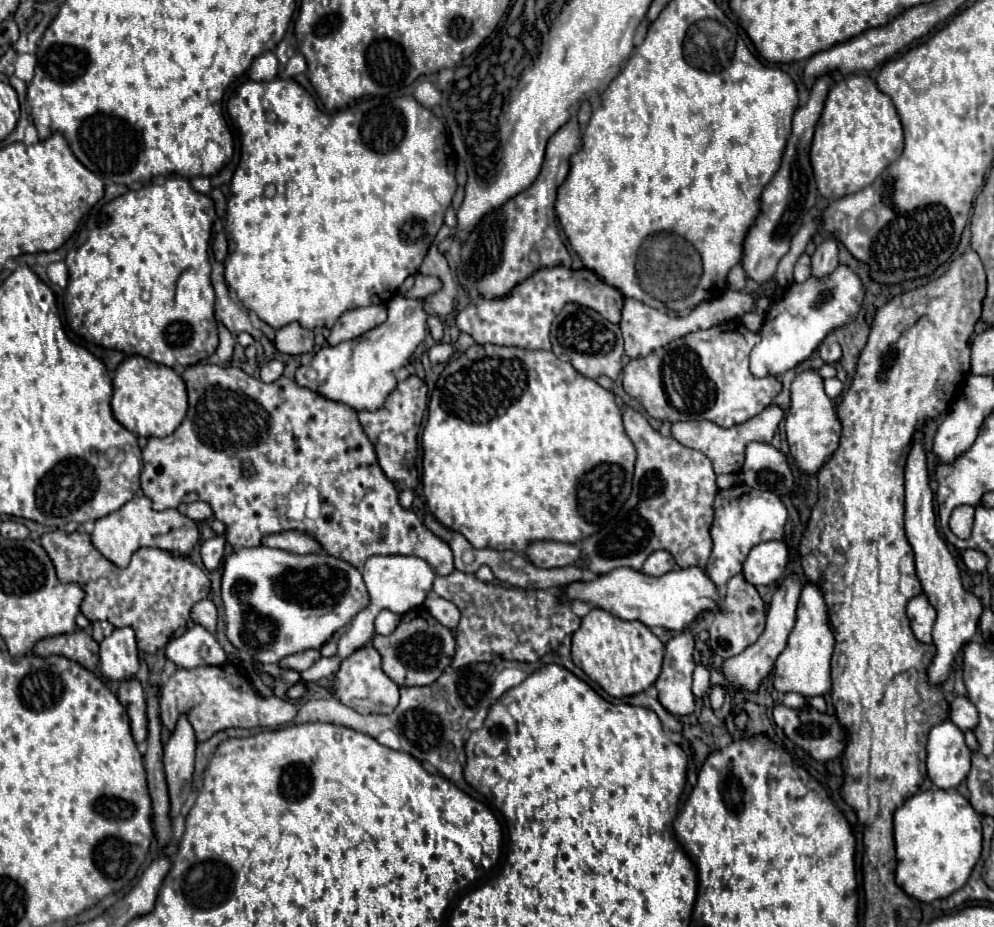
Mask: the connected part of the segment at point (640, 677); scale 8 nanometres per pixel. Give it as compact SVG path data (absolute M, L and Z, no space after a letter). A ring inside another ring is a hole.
M593 609L573 633L573 663L611 697L629 697L649 689L661 673L663 643L641 621L623 621L605 609Z

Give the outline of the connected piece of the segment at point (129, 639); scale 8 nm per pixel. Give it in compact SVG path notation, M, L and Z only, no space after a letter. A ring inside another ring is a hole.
M115 629L109 637L105 637L99 649L101 675L107 681L131 679L139 671L139 651L135 645L133 629Z

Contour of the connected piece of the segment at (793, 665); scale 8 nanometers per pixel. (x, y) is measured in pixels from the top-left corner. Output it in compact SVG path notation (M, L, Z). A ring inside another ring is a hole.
M805 583L799 605L797 605L797 617L795 627L789 633L787 647L775 661L775 673L773 683L777 693L799 693L803 697L817 697L827 695L831 691L831 655L833 655L833 633L827 625L827 607L823 601L823 593L817 585Z

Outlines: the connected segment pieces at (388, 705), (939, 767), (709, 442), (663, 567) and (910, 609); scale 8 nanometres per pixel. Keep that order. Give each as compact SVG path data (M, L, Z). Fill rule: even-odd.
M373 645L357 649L353 655L349 655L341 663L341 667L335 675L335 693L337 693L339 701L343 701L347 707L351 707L363 715L371 715L371 713L387 715L387 713L393 713L395 705L399 703L399 687L383 673L381 655L377 653L377 649Z
M945 721L931 729L926 751L927 776L939 789L953 789L967 777L967 773L971 769L971 751L965 745L963 731L959 727L955 727L951 721Z
M771 405L761 415L755 415L753 419L749 419L741 425L735 425L731 429L723 429L723 427L711 423L711 421L679 421L679 423L673 423L671 431L673 431L673 437L681 445L697 449L703 455L707 455L709 461L713 463L713 471L717 475L721 475L721 473L739 473L741 467L743 467L743 461L745 461L745 447L753 441L771 443L771 439L775 435L775 429L777 429L781 419L783 419L783 411L775 405Z
M667 551L651 553L651 557L647 557L647 561L643 565L643 573L651 575L651 577L661 577L671 569L675 569L675 561L673 561L671 553L667 553Z
M917 595L907 605L907 617L911 621L913 635L921 643L931 643L931 629L935 623L935 609L925 595Z

